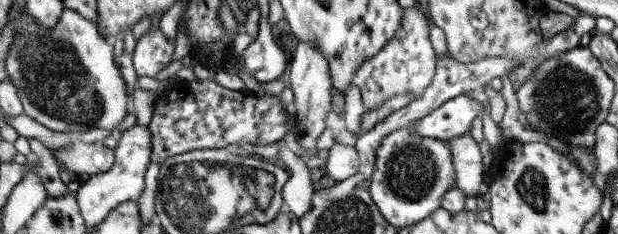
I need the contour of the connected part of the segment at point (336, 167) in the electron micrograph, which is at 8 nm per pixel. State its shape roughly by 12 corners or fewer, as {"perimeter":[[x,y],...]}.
{"perimeter":[[333,141],[324,169],[335,183],[360,172],[355,146]]}

